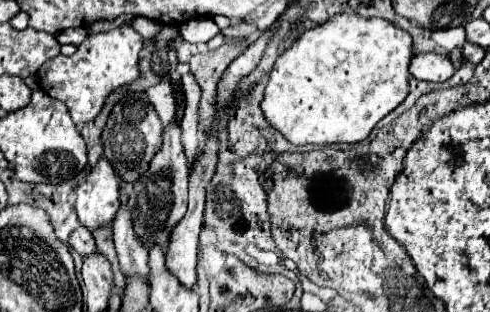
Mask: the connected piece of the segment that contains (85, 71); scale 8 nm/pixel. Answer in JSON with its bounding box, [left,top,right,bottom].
[37,23,143,123]

